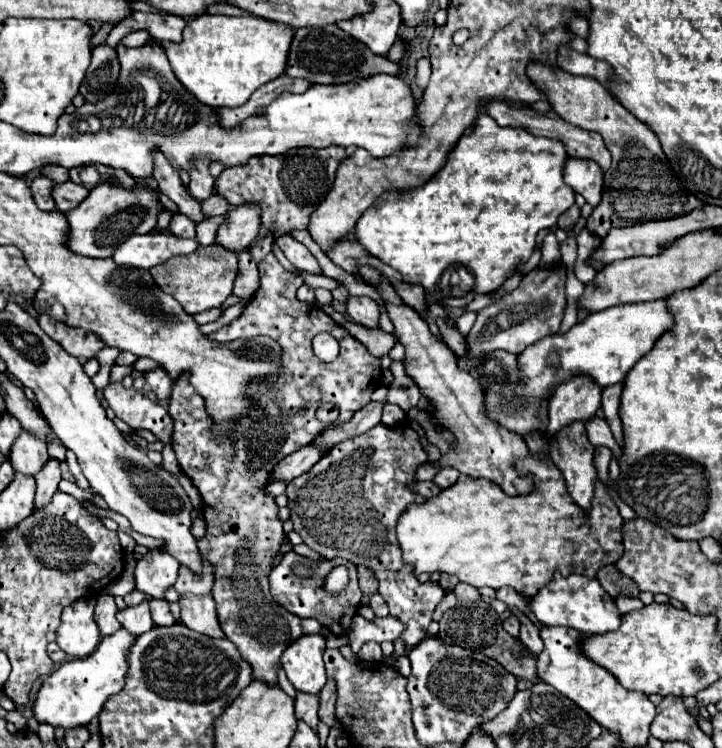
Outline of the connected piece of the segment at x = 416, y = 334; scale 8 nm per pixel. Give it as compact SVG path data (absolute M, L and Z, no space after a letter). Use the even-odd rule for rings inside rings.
M368 266L360 268L360 274L366 282L378 288L378 294L386 302L386 310L394 324L394 332L406 348L404 360L406 374L416 382L422 394L426 394L432 400L434 418L440 422L440 426L448 428L458 440L458 446L440 458L440 466L442 468L452 466L472 478L486 478L498 484L508 496L530 494L534 490L532 474L520 474L516 470L516 462L532 454L524 438L516 438L516 434L508 434L508 430L500 430L496 422L488 422L488 418L484 418L484 410L480 410L480 386L476 378L472 374L464 374L462 370L458 370L456 354L444 342L432 336L428 324L420 318L418 312L402 304L402 300L396 296L388 280Z

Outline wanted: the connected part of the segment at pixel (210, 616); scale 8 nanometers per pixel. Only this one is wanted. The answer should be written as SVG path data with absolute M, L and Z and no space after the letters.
M188 594L188 598L180 596L180 608L182 616L180 620L190 628L210 638L224 638L224 632L218 624L216 604L210 594L204 598L196 598L196 594Z

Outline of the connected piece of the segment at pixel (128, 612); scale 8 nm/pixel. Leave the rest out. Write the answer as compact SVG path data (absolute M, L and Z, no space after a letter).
M144 598L144 602L140 602L134 608L124 608L116 614L118 622L122 624L124 630L128 630L130 634L144 634L150 628L154 628L154 622L150 618L150 600L152 598Z

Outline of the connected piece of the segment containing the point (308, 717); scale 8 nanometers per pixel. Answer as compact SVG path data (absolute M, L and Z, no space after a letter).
M298 694L296 696L296 718L306 722L314 732L318 732L318 696L312 698L312 694Z

